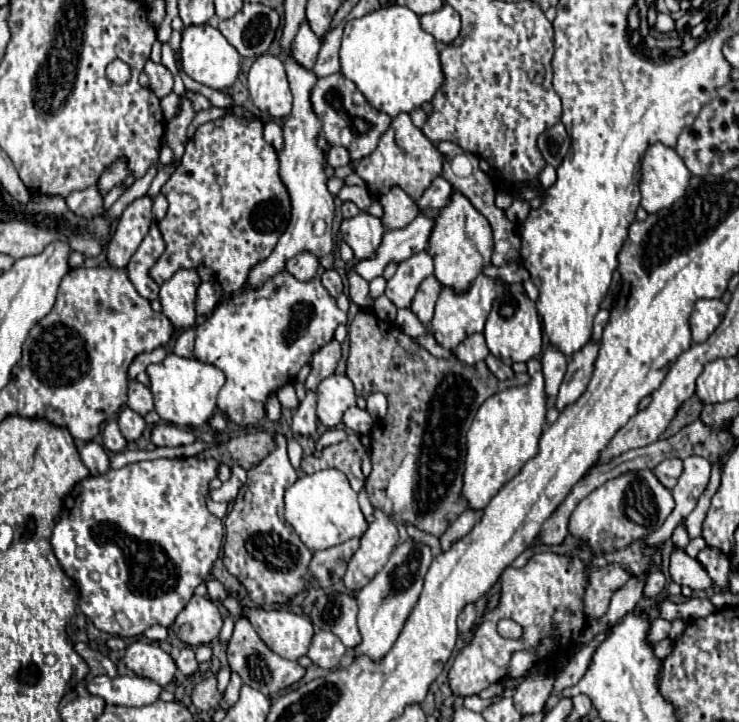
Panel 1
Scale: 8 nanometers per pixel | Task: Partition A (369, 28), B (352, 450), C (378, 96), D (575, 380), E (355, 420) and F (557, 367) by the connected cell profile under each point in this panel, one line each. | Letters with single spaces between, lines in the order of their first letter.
A C
B
D
E
F

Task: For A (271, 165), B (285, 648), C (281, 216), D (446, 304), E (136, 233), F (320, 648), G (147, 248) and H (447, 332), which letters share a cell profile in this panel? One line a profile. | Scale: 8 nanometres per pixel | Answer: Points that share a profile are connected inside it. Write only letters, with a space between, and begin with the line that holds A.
A C
B
D H
E
F
G

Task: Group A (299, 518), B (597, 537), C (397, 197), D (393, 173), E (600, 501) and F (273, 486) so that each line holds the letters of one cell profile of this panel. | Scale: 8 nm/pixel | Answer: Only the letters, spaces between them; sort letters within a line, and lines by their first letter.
A
B E
C
D
F

